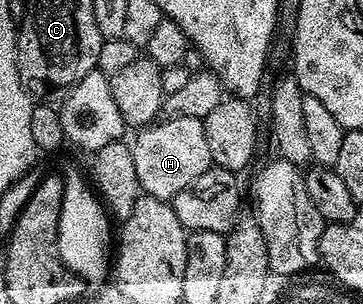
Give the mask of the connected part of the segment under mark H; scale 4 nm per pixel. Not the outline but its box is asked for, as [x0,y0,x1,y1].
[131,117,211,201]

